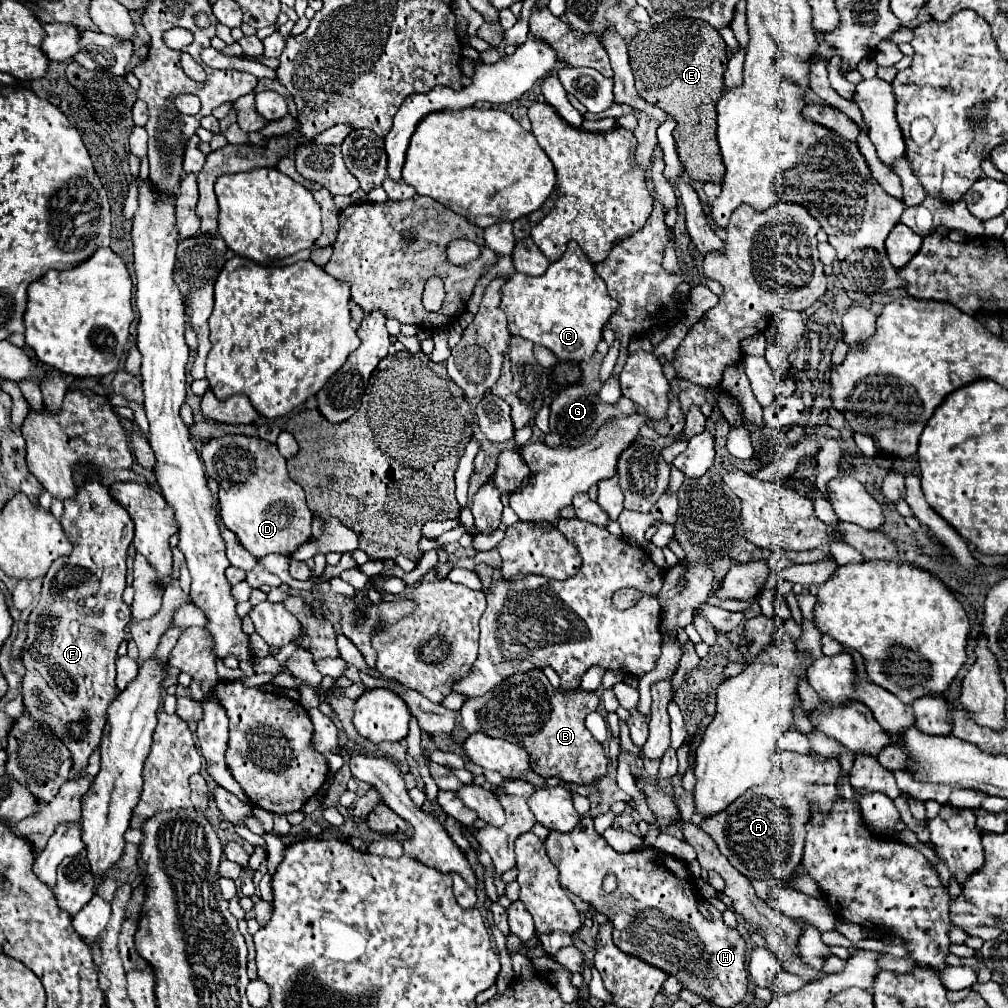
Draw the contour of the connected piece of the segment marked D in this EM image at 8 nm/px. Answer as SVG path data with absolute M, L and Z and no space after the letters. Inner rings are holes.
M222 436L204 444L202 462L206 474L220 484L220 504L222 504L222 520L228 530L232 530L242 546L254 556L266 556L272 552L292 556L304 542L310 540L310 520L312 514L304 500L304 490L296 484L286 470L286 458L276 450L276 444L268 444L262 438L254 436Z

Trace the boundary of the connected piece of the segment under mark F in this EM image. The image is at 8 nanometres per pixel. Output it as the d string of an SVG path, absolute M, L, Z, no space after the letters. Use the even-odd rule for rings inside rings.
M94 476L78 490L76 500L64 502L62 528L74 550L70 556L52 562L48 574L44 576L38 606L28 616L28 636L22 652L26 674L22 686L26 712L34 720L42 720L50 728L50 732L64 742L64 746L72 754L74 778L78 780L84 776L90 754L102 740L108 708L116 698L114 662L118 658L118 646L124 640L124 628L132 620L130 606L122 600L122 592L126 586L126 554L134 538L134 524L128 512L112 500L108 490ZM90 578L96 578L96 584L80 588L80 584L84 580L88 582Z

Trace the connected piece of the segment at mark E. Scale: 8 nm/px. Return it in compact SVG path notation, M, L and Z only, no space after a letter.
M666 20L638 32L628 44L628 56L638 94L678 122L674 138L686 174L700 182L722 182L726 168L716 140L716 102L724 94L728 54L718 30L704 20Z

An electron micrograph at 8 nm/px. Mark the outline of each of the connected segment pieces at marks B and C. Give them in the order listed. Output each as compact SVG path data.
M530 670L524 674L516 674L508 678L508 682L496 686L496 690L480 696L480 698L468 698L460 710L462 714L462 726L472 732L484 732L492 738L504 738L508 742L514 742L522 746L530 754L530 762L536 774L544 778L558 776L566 782L576 782L576 784L590 784L594 778L602 778L606 774L608 758L604 756L602 744L594 740L590 730L584 724L584 718L594 712L600 704L600 698L596 692L588 692L582 688L576 690L556 690L550 686L548 678L544 676L542 670Z
M568 242L568 248L562 254L562 258L552 262L542 276L534 278L534 276L516 272L500 288L500 294L502 294L500 308L508 316L508 330L512 334L522 336L534 344L540 344L552 350L558 360L576 360L576 362L588 360L594 354L598 342L602 340L602 326L616 312L616 306L618 306L618 302L608 296L604 280L596 274L592 262L588 260L588 256L582 252L582 248L576 242Z

